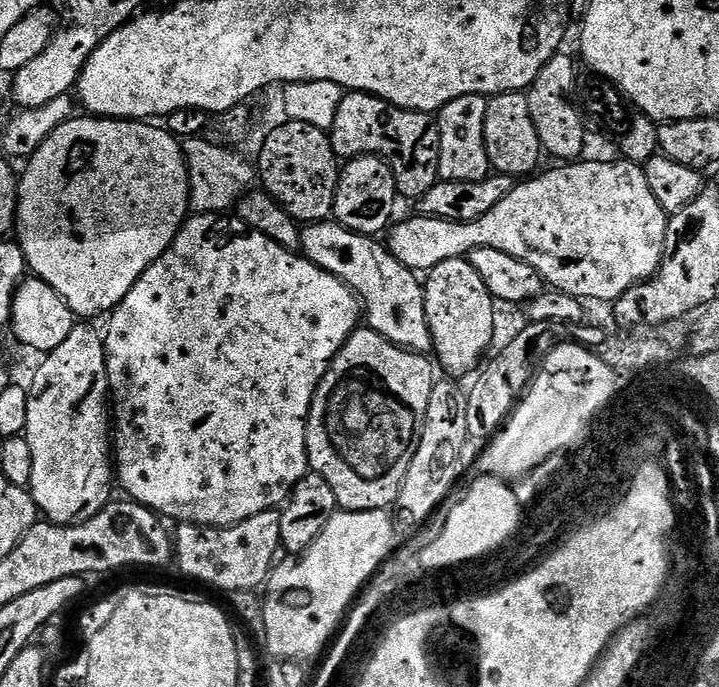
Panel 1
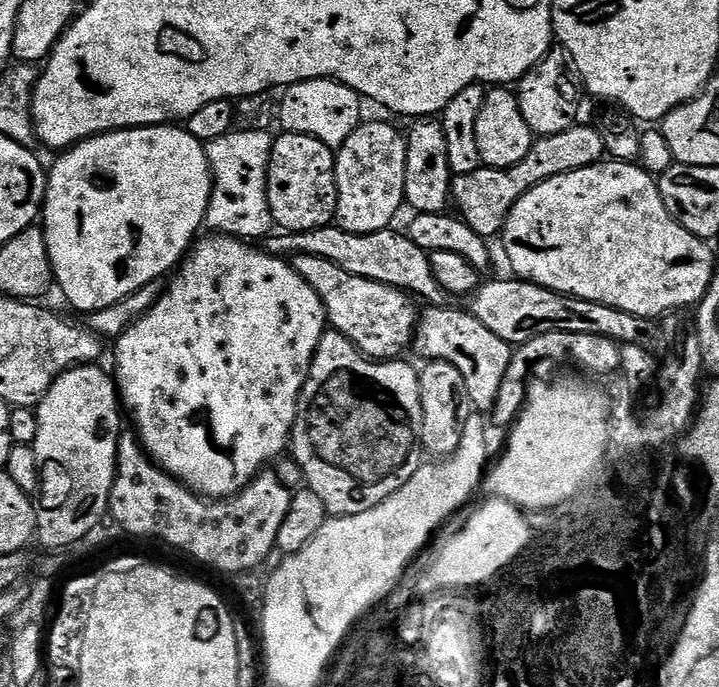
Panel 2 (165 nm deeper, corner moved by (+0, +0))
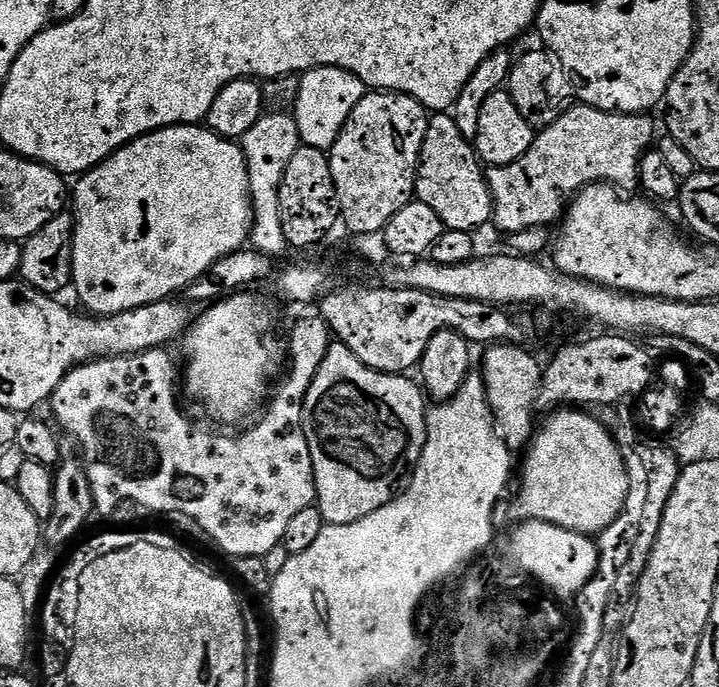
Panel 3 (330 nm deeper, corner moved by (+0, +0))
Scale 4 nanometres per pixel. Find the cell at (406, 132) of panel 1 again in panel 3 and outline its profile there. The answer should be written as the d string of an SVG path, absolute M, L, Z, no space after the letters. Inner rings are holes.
M432 114L424 131L424 141L416 161L414 196L443 222L447 230L475 233L492 218L492 195L488 192L486 172L475 147L448 114Z

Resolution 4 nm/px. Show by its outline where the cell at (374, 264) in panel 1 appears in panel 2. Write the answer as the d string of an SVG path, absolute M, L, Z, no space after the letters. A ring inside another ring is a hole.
M428 306L419 313L414 337L414 352L424 356L425 361L441 360L450 362L454 370L462 374L466 382L466 390L472 399L473 409L491 413L498 396L498 386L502 386L502 378L506 378L506 370L510 366L513 345L507 344L498 334L493 334L472 316L471 311L459 312L449 306Z

